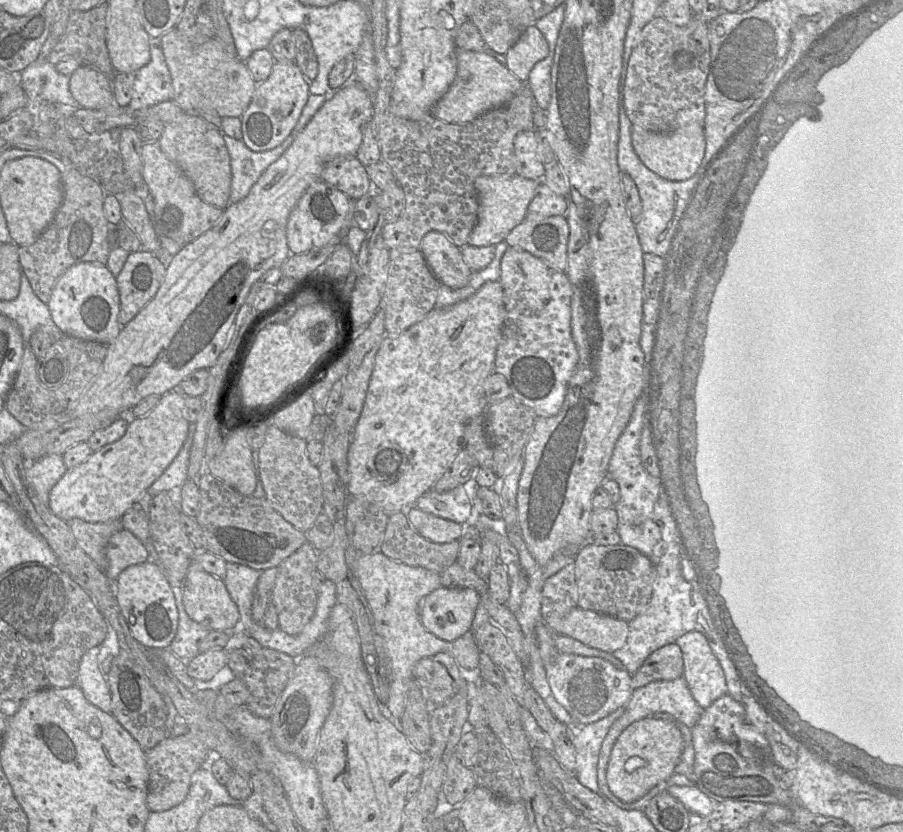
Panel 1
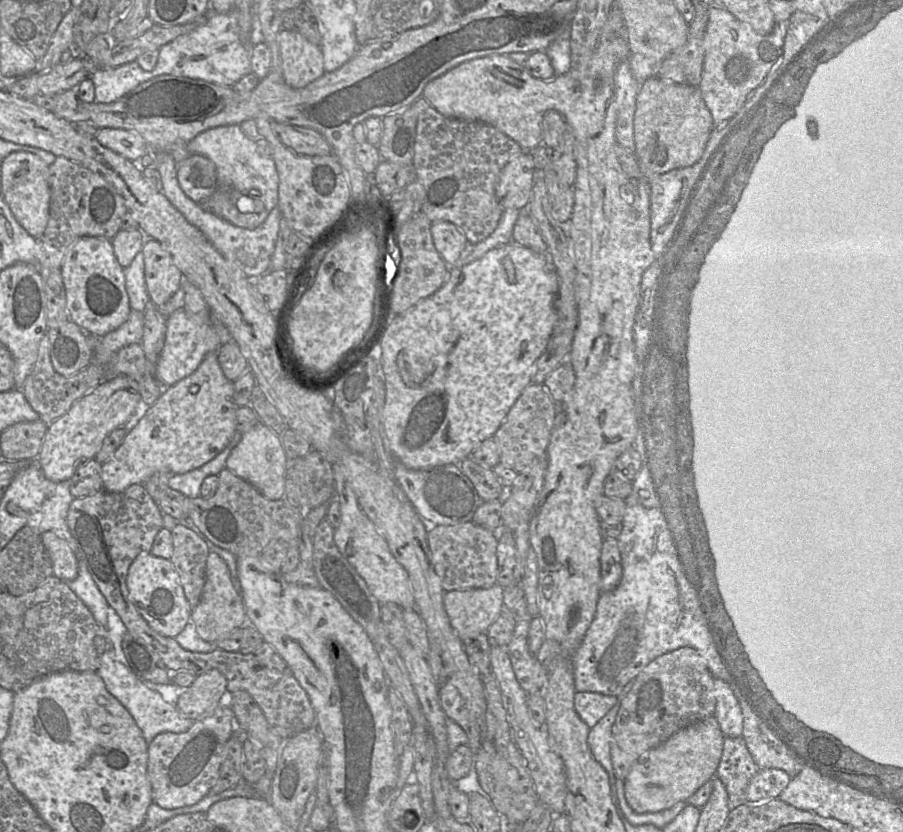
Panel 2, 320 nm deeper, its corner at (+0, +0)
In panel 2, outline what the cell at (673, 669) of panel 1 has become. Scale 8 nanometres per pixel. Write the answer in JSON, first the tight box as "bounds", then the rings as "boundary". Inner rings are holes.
{"bounds":[610,647,714,782],"boundary":[[[681,647],[655,658],[637,675],[612,727],[610,755],[618,780],[624,782],[633,764],[647,751],[681,729],[714,717],[714,680],[705,660],[691,647]]]}

